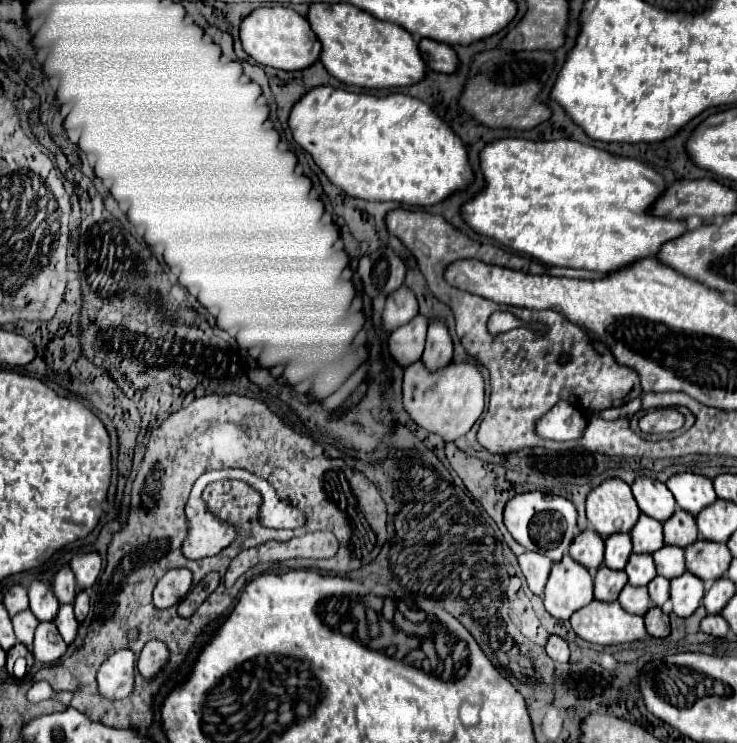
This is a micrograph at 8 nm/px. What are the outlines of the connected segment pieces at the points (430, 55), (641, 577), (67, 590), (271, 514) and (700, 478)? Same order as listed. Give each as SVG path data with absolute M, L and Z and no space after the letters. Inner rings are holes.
M421 38L419 40L419 50L421 50L421 56L431 70L445 72L445 74L455 72L457 56L455 56L455 52L449 44L443 44L443 42L437 44L431 38Z
M631 554L625 572L631 586L647 586L657 576L653 558L649 554Z
M63 564L51 582L51 590L61 604L71 604L77 594L77 580L69 564Z
M263 498L259 520L269 528L301 528L307 522L305 514L297 506L281 498Z
M679 472L669 476L667 488L675 496L679 508L693 516L697 516L699 510L717 500L713 480L695 472Z

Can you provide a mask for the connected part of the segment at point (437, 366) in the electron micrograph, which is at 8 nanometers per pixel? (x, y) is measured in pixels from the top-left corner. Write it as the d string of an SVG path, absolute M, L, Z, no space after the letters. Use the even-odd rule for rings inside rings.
M433 320L427 330L427 346L423 352L423 362L431 370L441 370L453 360L453 342L441 320Z

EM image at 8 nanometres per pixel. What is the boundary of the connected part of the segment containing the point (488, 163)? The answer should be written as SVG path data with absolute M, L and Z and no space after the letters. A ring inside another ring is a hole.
M499 138L499 140L493 140L489 144L485 144L485 148L479 152L479 164L481 164L481 172L483 172L483 178L485 178L485 186L475 194L471 196L467 202L461 204L459 208L459 214L463 218L463 222L475 230L477 234L483 234L483 236L489 236L493 240L497 240L499 244L515 250L515 252L521 252L521 254L527 254L547 266L559 266L559 268L585 268L585 270L593 270L593 272L611 272L611 270L617 270L637 258L643 258L643 256L655 256L657 250L661 248L663 242L667 240L673 240L677 236L681 236L685 230L687 230L687 224L685 222L677 222L677 220L665 220L665 218L649 218L645 214L647 206L653 202L655 196L659 196L659 192L663 190L665 186L665 180L649 166L633 160L633 158L623 158L623 156L615 156L607 150L599 150L599 148L593 148L593 146L585 146L577 140L567 140L567 138L561 138L561 140L549 140L549 142L533 142L533 140L525 140L525 138Z

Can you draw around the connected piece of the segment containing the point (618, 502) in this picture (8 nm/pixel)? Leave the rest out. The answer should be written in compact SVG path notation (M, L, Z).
M607 478L587 494L589 526L603 538L615 532L629 532L639 514L631 488L621 478Z

